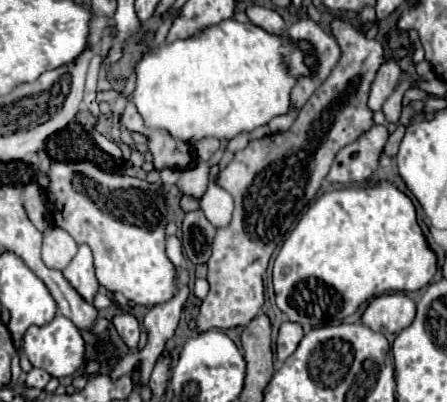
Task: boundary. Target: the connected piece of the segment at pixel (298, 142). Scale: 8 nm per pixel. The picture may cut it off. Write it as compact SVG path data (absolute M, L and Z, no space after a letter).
M334 21L332 23L332 33L342 49L342 57L338 65L332 69L328 79L310 95L306 105L300 109L298 119L294 125L276 135L268 135L262 139L254 139L244 147L242 151L234 153L234 159L228 163L228 167L220 173L218 185L224 187L232 197L234 197L234 217L230 225L220 227L214 239L214 251L208 261L208 283L210 283L210 293L202 301L200 315L198 315L198 331L208 331L208 329L230 329L238 325L248 325L258 313L264 303L264 287L262 287L262 275L268 267L268 261L274 253L274 249L284 241L284 235L292 227L292 223L302 215L302 211L308 207L308 203L316 197L326 173L330 171L330 165L336 157L336 153L358 139L364 131L368 131L372 123L372 111L368 109L368 93L370 85L380 69L380 65L386 61L384 55L384 45L378 39L366 39L362 31L354 29L352 25L344 21Z

